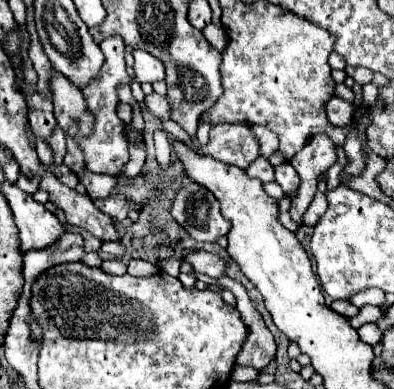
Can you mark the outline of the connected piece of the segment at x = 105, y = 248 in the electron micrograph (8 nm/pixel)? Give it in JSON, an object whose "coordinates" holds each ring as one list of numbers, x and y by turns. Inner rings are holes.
{"coordinates":[[105,241,102,243,100,250,114,258,122,258,125,254,125,248,122,246,121,255,121,244,118,241]]}

